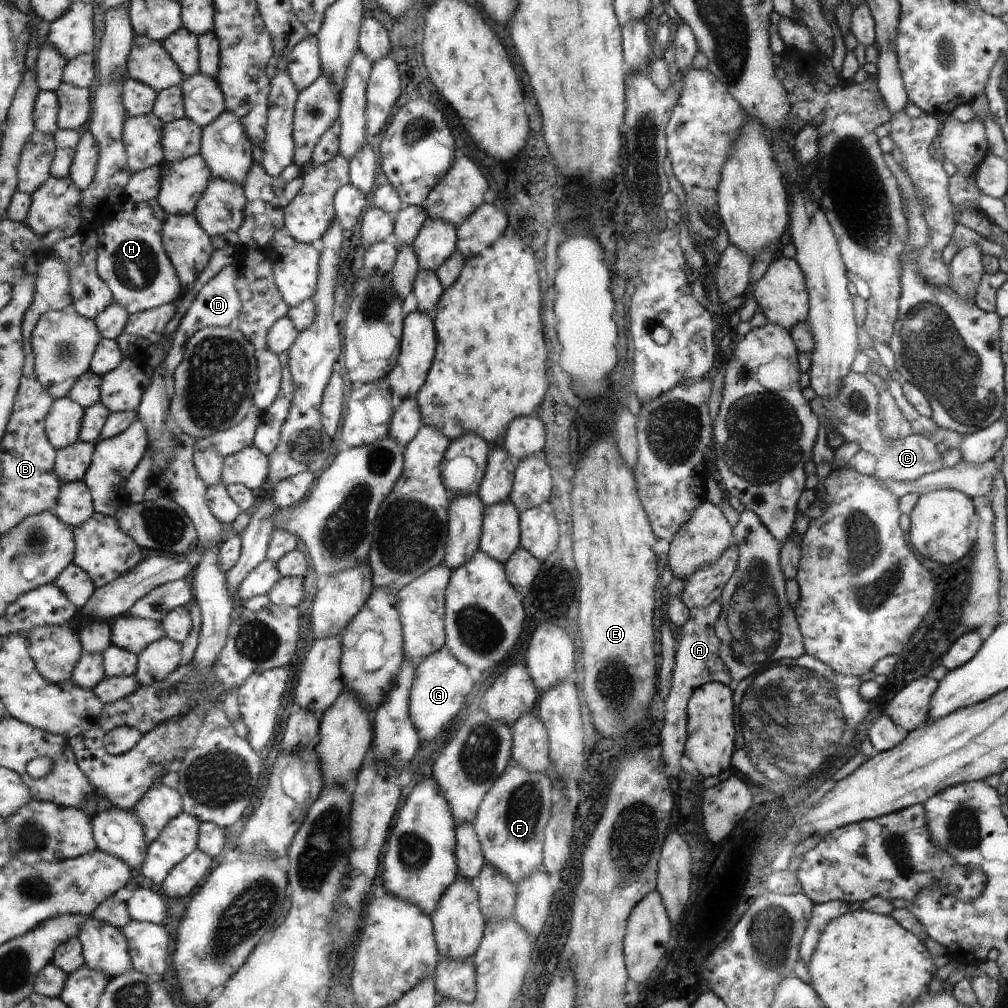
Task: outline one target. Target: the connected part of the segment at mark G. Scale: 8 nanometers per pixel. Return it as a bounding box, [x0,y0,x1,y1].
[409,645,472,740]

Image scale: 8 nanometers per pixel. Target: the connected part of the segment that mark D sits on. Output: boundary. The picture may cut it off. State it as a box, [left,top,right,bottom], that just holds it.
[165,264,241,385]

